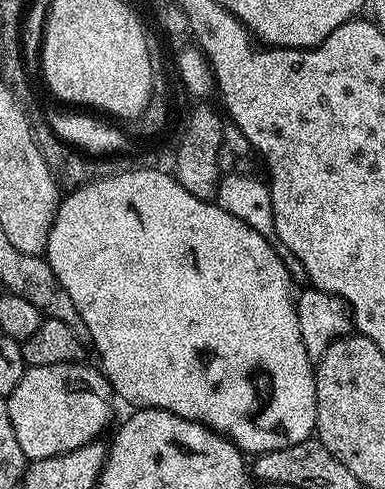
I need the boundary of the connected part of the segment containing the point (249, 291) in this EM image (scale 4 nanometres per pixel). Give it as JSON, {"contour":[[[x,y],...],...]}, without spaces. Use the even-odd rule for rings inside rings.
{"contour":[[[122,169],[117,175],[97,179],[68,192],[57,204],[57,216],[53,218],[53,228],[45,246],[44,258],[49,260],[55,277],[61,279],[63,289],[67,289],[71,301],[75,301],[75,309],[89,330],[88,342],[91,347],[93,343],[101,358],[100,370],[108,379],[114,396],[120,402],[122,399],[130,403],[133,409],[154,407],[175,413],[187,421],[202,423],[225,436],[241,452],[253,457],[277,447],[302,443],[317,429],[317,377],[314,360],[310,359],[307,349],[303,349],[294,295],[295,284],[289,278],[286,260],[281,260],[282,252],[270,240],[255,233],[251,225],[239,221],[239,217],[231,217],[231,213],[218,207],[216,202],[187,193],[187,189],[183,189],[183,185],[179,185],[170,172],[168,175],[165,171],[152,171],[142,173],[140,170]]]}

